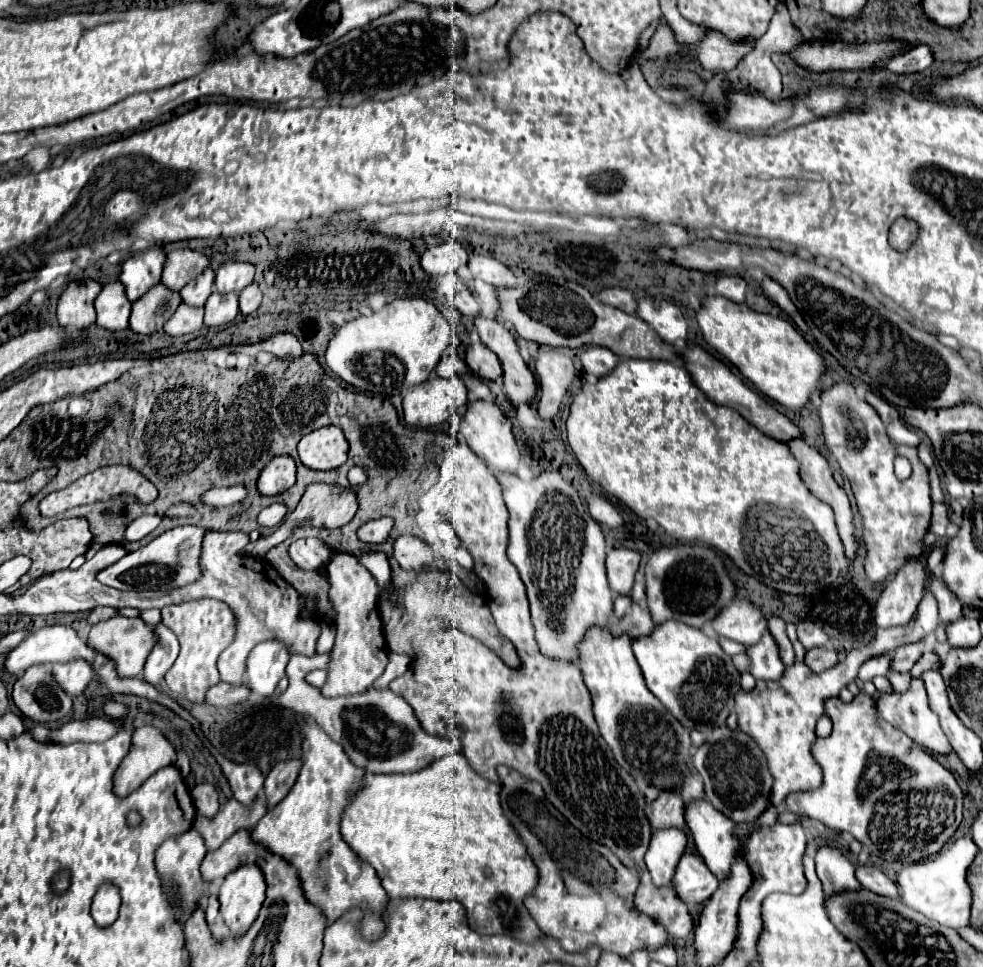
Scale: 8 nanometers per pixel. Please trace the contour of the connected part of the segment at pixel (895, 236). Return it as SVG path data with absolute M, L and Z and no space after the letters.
M896 219L890 227L890 245L898 251L906 251L918 239L918 225L912 219Z

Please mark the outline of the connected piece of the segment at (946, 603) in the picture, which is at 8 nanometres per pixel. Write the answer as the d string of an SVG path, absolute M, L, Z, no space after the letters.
M932 577L930 583L930 591L936 595L938 599L938 609L940 609L940 621L942 623L954 623L958 619L962 619L962 609L960 609L960 601L956 599L956 595L952 591L948 591L944 587L944 583L938 577Z

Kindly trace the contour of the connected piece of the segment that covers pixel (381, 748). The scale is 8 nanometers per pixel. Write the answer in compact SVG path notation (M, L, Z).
M292 655L288 663L288 679L290 685L286 693L274 699L276 707L284 707L296 713L308 713L312 719L316 719L322 729L344 747L344 753L350 757L350 761L368 771L368 773L412 773L418 769L424 769L432 761L450 755L460 753L460 741L458 739L442 739L432 737L422 731L420 723L414 717L412 707L392 693L388 687L384 689L372 689L356 695L326 699L320 695L316 687L310 687L304 683L304 677L312 667L323 665L328 667L328 655L314 655L305 657Z

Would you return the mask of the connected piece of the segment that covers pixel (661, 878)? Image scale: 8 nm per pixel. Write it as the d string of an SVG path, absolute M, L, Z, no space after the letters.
M682 829L654 831L644 863L656 887L664 887L672 881L676 863L682 857L684 849L686 849L686 833Z

